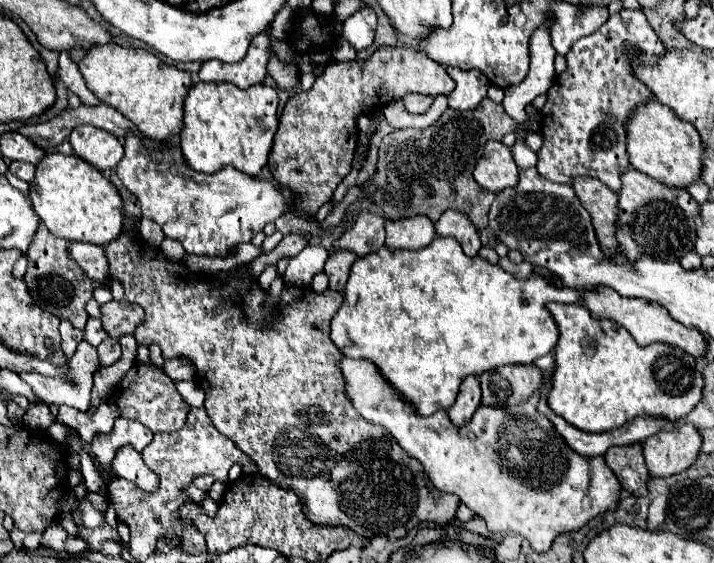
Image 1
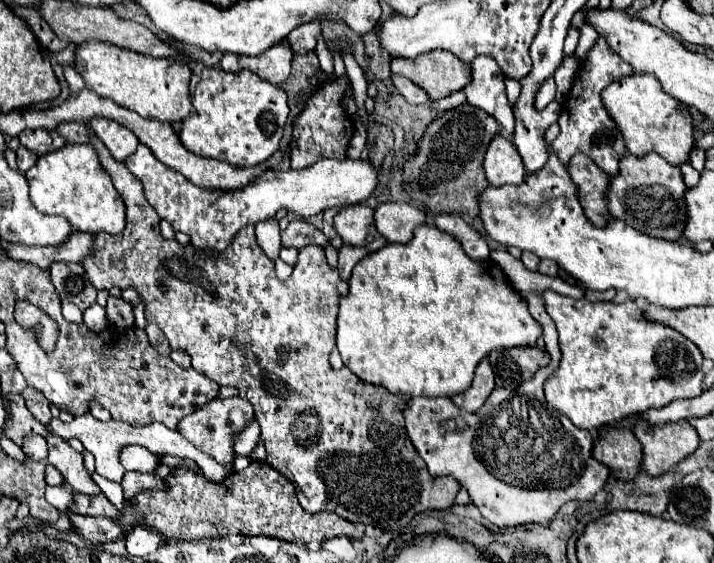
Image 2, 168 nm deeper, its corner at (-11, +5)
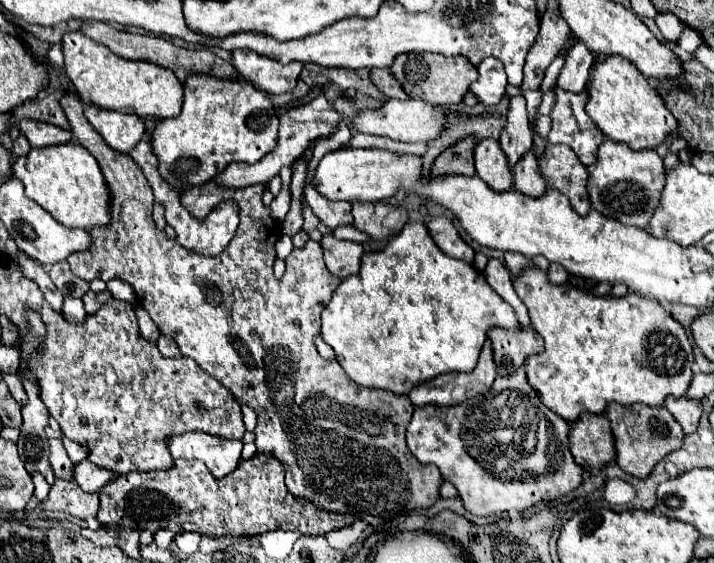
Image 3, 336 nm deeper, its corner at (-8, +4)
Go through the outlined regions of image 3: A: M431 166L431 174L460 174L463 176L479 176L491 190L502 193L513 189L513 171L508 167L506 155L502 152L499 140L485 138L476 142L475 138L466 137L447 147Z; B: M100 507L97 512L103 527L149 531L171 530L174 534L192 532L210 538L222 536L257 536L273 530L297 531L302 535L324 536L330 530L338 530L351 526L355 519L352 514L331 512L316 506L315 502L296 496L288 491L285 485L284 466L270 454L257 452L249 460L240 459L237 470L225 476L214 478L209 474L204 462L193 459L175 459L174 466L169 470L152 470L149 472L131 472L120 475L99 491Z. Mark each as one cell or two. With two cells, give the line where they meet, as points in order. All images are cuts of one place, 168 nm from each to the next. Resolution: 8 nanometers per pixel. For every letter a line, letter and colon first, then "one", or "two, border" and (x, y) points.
A: two, border (477, 142), (473, 147), (473, 165), (476, 174)
B: one

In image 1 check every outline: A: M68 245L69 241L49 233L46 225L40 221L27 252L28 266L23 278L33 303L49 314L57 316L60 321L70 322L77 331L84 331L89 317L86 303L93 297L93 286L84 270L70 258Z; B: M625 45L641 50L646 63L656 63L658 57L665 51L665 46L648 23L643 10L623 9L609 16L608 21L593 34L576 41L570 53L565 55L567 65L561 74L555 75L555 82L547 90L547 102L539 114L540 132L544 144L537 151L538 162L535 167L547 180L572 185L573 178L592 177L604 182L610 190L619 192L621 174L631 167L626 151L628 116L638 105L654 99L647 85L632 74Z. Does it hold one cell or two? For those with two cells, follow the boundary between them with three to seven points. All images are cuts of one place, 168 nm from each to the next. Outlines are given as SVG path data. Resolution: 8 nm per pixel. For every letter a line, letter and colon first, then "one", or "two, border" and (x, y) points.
A: one
B: one

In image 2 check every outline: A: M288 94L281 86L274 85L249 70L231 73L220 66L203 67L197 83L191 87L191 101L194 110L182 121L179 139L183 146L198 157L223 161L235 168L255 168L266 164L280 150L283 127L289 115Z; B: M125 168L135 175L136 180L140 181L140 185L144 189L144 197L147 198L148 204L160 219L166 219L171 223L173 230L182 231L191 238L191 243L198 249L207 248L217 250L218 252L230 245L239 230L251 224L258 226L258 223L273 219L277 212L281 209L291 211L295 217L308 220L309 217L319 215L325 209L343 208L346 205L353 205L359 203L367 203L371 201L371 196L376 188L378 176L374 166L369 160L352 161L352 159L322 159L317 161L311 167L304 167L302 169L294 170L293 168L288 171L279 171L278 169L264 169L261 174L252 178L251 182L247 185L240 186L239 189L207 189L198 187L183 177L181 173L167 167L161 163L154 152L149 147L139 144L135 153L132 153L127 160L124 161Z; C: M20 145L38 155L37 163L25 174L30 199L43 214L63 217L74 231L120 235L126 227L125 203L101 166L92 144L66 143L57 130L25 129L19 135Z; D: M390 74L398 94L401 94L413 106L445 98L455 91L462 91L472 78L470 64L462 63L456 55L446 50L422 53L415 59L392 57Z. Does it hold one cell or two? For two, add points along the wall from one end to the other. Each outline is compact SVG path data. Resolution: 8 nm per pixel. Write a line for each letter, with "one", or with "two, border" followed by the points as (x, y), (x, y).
A: one
B: one
C: two, border (66, 144), (52, 150), (38, 157)
D: two, border (392, 76), (401, 75), (409, 78), (430, 99)

